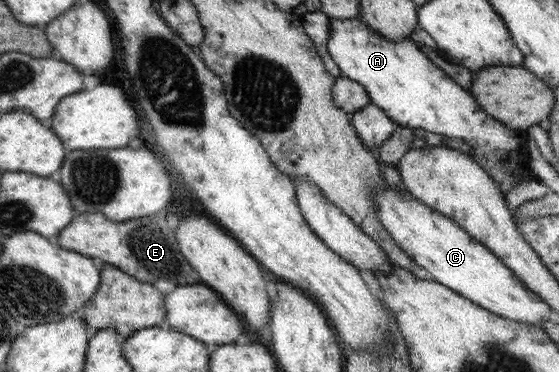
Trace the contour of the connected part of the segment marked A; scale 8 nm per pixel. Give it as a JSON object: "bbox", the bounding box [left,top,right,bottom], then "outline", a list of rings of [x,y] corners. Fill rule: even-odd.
{"bbox":[327,17,528,193],"outline":[[[332,17],[329,25],[331,34],[327,50],[340,68],[341,75],[360,82],[371,97],[371,104],[383,109],[392,121],[410,129],[440,133],[444,138],[462,139],[466,145],[470,145],[471,156],[498,182],[504,193],[528,180],[524,173],[516,172],[526,163],[516,161],[516,157],[508,157],[524,147],[523,130],[512,129],[490,117],[472,94],[432,63],[410,37],[390,41],[358,17]]]}

